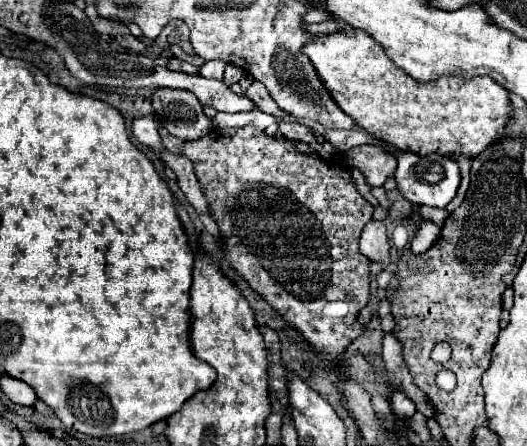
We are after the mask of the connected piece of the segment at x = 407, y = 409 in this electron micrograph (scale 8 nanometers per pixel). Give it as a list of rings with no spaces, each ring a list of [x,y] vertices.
[[[393,391],[393,397],[391,397],[391,409],[395,411],[397,417],[409,417],[413,415],[417,409],[415,409],[415,403],[403,395],[401,391]]]

